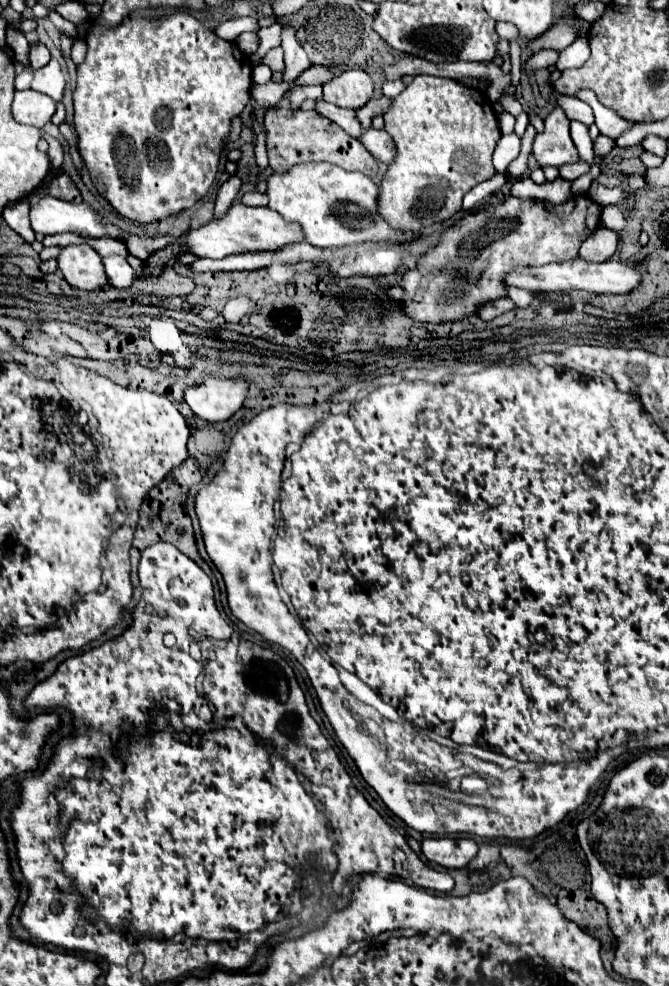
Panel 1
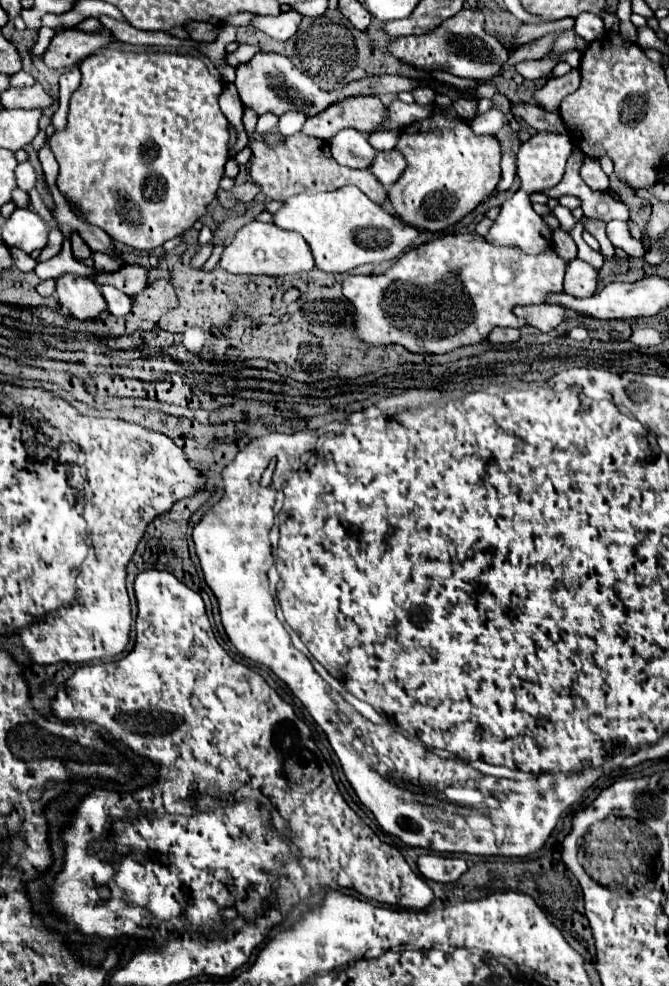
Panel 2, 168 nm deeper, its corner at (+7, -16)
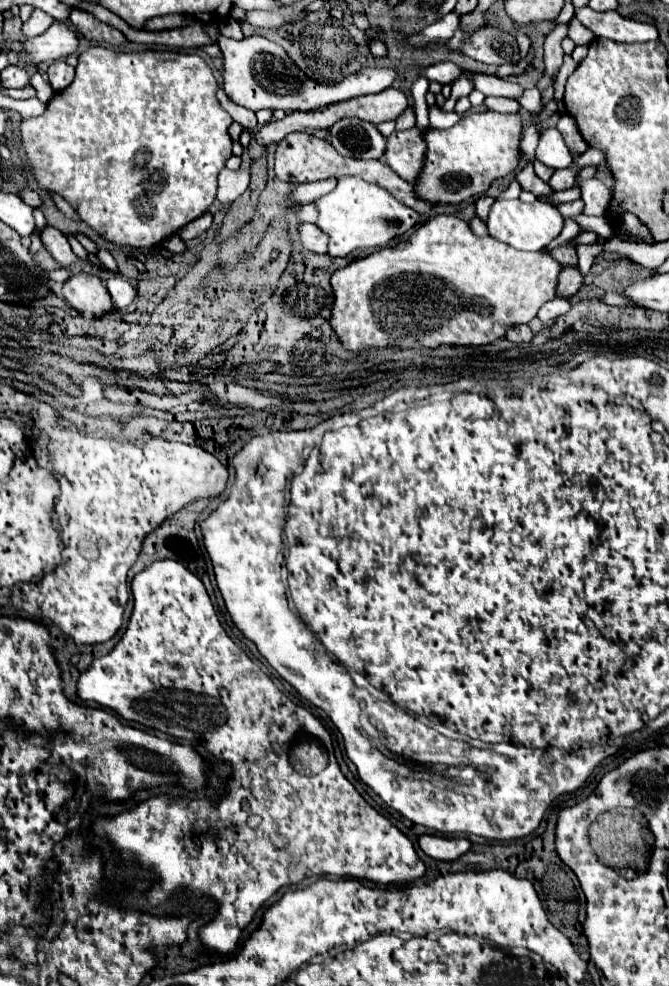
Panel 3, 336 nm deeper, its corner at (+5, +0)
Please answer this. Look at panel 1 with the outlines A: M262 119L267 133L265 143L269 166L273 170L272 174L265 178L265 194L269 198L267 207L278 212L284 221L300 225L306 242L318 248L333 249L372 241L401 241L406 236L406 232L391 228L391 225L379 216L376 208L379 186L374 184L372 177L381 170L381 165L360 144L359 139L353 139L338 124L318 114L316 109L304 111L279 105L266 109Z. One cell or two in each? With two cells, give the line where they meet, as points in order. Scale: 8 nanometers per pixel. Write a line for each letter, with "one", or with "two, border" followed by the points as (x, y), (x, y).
A: two, border (273, 171), (287, 170), (296, 163), (324, 160), (344, 169), (361, 171), (371, 177)

